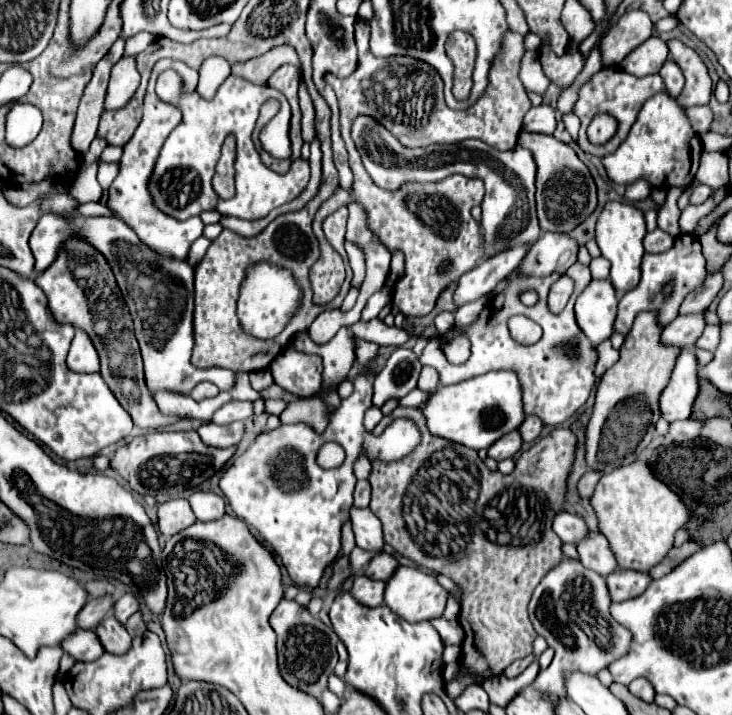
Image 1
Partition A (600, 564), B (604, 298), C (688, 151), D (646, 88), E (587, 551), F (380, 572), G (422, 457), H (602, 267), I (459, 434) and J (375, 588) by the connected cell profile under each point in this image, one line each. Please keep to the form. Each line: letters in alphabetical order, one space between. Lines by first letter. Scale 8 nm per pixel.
A E
B
C
D
F
G
H
I
J

